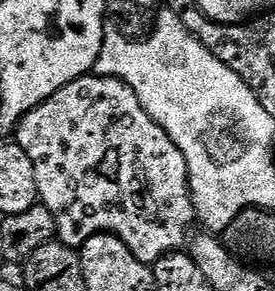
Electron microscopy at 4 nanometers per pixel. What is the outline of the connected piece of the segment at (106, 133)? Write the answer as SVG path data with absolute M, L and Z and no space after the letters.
M88 73L79 79L74 79L72 83L67 83L60 91L53 93L53 97L49 97L41 106L34 107L29 114L23 117L17 128L17 142L21 149L25 149L25 153L29 153L29 161L33 161L33 173L37 173L39 203L48 207L53 213L58 242L78 249L94 235L115 235L121 241L125 241L125 245L129 245L133 257L137 257L142 263L148 265L154 265L161 257L176 254L180 249L188 246L189 236L192 234L191 226L196 226L197 216L187 182L185 157L181 149L173 145L165 129L158 127L153 117L145 113L137 93L133 93L133 89L129 89L129 85L125 85L121 80L107 79L103 75Z

